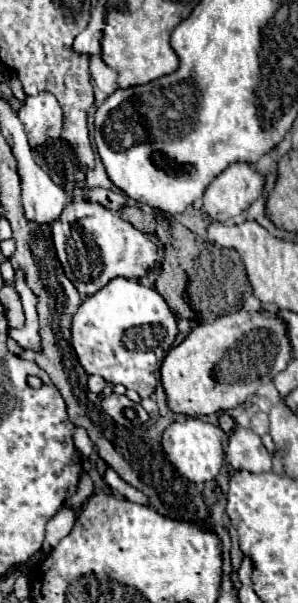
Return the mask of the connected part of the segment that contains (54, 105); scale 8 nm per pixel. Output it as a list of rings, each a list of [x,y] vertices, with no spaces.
[[[50,92],[28,96],[18,116],[32,148],[44,144],[46,138],[58,138],[62,134],[62,108]]]

